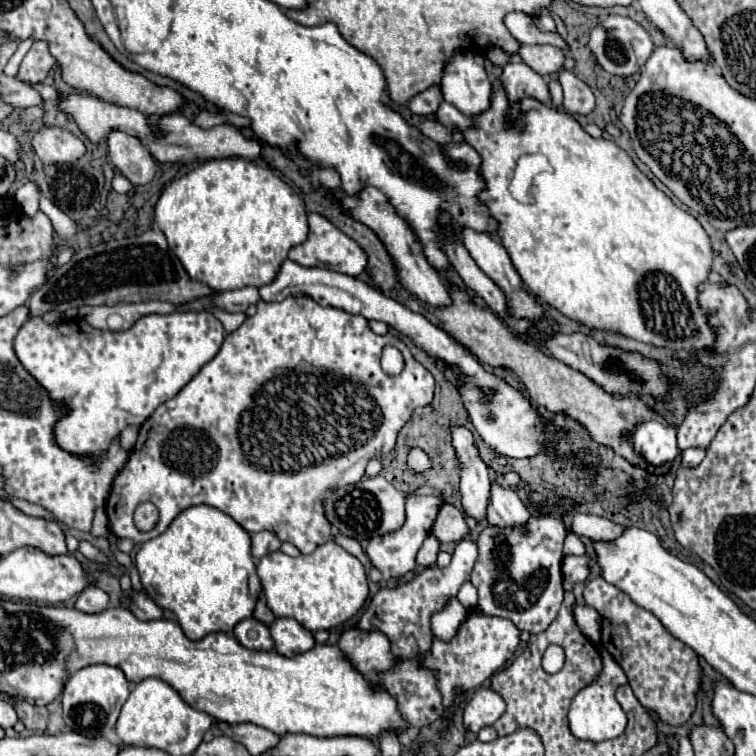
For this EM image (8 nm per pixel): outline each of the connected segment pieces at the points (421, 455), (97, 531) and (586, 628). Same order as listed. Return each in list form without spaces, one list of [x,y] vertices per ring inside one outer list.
[[[409,447],[409,451],[407,451],[407,469],[413,475],[419,475],[419,473],[431,469],[431,467],[433,467],[433,461],[431,461],[431,457],[423,449]]]
[[[97,509],[95,511],[95,517],[93,517],[93,529],[91,529],[91,533],[95,535],[95,537],[105,537],[105,535],[109,535],[109,525],[107,525],[107,515],[105,515],[105,509]]]
[[[575,607],[575,621],[581,627],[583,635],[587,635],[593,643],[601,641],[601,615],[593,607]]]

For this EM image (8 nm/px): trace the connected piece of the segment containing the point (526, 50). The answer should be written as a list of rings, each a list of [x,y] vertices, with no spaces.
[[[521,45],[517,51],[525,65],[529,65],[541,77],[549,77],[551,73],[561,71],[565,55],[561,49],[553,45]]]

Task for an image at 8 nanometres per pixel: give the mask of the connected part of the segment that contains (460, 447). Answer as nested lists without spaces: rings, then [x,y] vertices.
[[[453,427],[453,445],[461,459],[461,505],[463,513],[477,523],[487,519],[487,505],[491,497],[491,477],[487,465],[481,461],[473,435],[465,427]]]

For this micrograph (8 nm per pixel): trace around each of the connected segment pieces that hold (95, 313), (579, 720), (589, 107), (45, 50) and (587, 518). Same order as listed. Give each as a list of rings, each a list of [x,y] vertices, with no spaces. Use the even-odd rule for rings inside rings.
[[[161,301],[121,303],[121,305],[113,305],[113,307],[81,307],[79,317],[97,329],[125,331],[143,315],[151,315],[151,313],[167,315],[167,313],[173,313],[173,309],[175,309],[175,305],[161,303]]]
[[[606,649],[600,650],[603,671],[601,675],[585,689],[581,689],[569,709],[569,725],[571,725],[571,733],[579,739],[585,741],[607,741],[607,739],[615,739],[617,735],[621,735],[621,731],[625,731],[627,725],[627,715],[623,713],[621,705],[615,699],[615,689],[619,685],[627,683],[627,677],[623,673],[623,669],[617,665],[617,661],[611,657]]]
[[[561,71],[559,83],[565,93],[563,107],[565,107],[565,111],[569,111],[569,115],[589,115],[593,111],[595,95],[587,83],[583,83],[571,71]]]
[[[35,41],[21,61],[19,73],[15,77],[25,83],[41,83],[53,67],[57,67],[57,61],[51,57],[47,41]]]
[[[577,513],[573,517],[571,529],[577,535],[587,537],[587,539],[613,539],[613,535],[617,535],[617,531],[621,531],[621,525],[617,525],[605,517]]]

